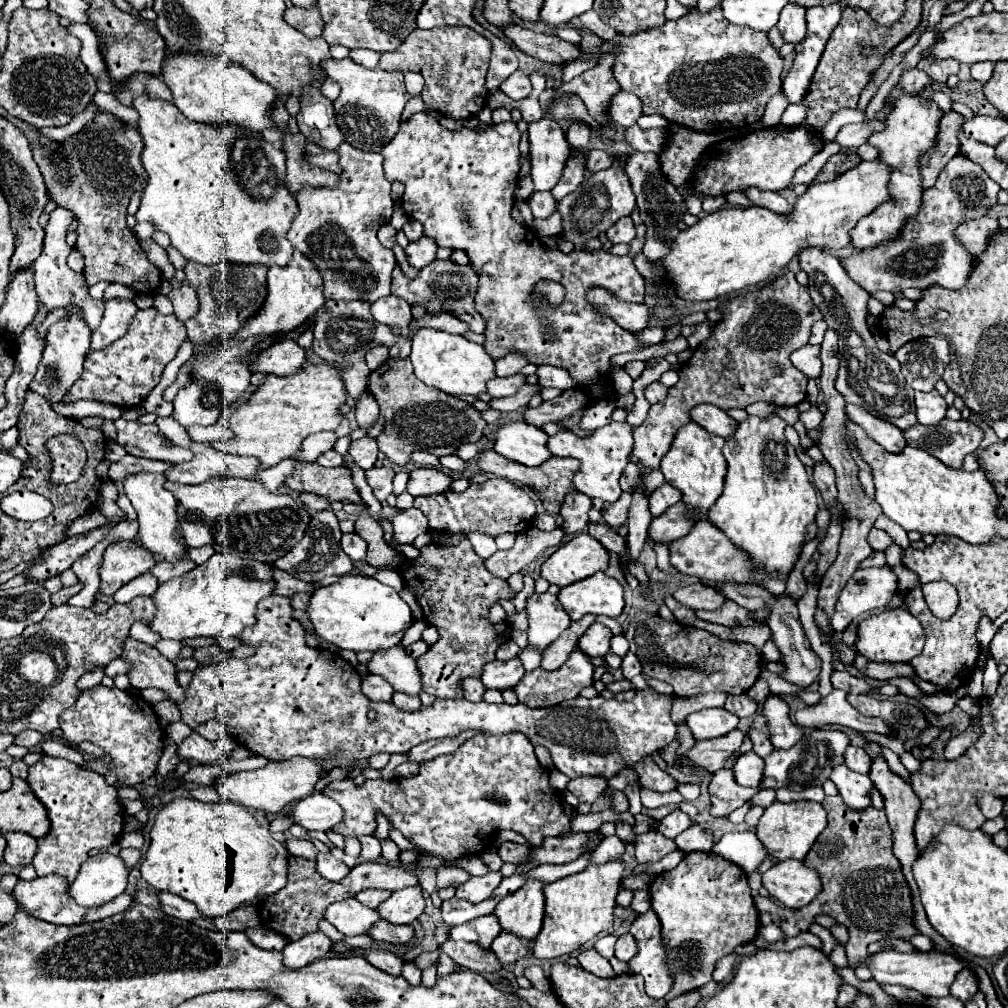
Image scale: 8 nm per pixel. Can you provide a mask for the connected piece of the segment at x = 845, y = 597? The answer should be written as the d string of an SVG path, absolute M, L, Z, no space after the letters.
M888 566L856 570L838 596L836 610L832 614L832 628L842 632L860 614L884 608L894 594L896 576Z

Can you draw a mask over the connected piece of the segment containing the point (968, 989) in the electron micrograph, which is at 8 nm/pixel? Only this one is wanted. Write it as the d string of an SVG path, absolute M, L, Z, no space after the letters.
M964 968L956 976L956 980L954 980L952 988L950 988L950 994L960 998L962 1002L968 1002L976 992L978 992L978 988L976 988L976 974L970 968Z

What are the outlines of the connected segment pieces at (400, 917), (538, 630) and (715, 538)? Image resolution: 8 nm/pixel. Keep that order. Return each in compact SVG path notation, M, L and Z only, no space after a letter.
M410 886L392 892L392 896L376 908L380 918L392 924L412 924L424 912L424 896L420 886Z
M548 592L530 596L526 602L526 612L530 620L528 642L536 648L550 646L552 640L556 640L556 636L560 636L570 624L570 618L564 608L560 608L558 598Z
M706 518L696 522L688 536L670 544L670 560L678 572L688 574L688 576L696 576L700 580L756 584L756 580L752 580L752 576L750 576L752 560L748 560L748 556L744 556L744 552L740 552L740 548L736 548L736 544L732 544L728 540L728 536L724 536L724 532L720 532L720 528L716 528Z

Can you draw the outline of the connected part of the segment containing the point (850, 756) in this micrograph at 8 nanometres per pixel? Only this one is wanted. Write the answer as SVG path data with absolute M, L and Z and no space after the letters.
M848 746L844 750L844 762L850 770L854 772L860 772L860 774L868 774L870 772L870 764L872 764L872 758L864 752L864 748L858 748L858 746Z

